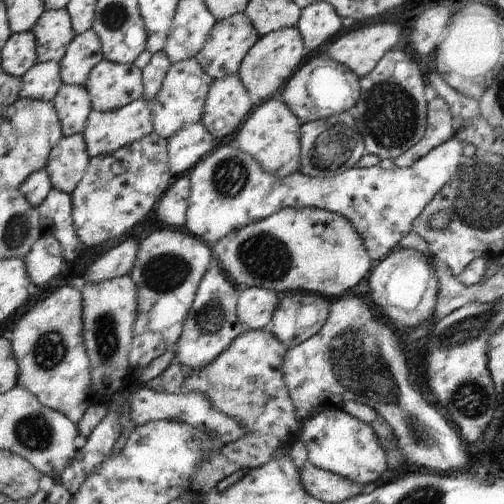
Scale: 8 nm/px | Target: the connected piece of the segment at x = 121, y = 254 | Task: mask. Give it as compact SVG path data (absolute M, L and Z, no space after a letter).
M126 240L106 251L86 270L82 276L88 283L99 283L128 276L135 263L137 243Z

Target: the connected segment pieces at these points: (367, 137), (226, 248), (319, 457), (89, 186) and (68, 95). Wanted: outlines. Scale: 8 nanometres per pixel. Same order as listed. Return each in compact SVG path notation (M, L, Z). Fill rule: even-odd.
M394 48L384 54L372 72L359 77L359 85L359 100L349 111L363 136L367 154L394 160L424 136L427 125L428 103L424 97L427 83L418 63Z
M283 208L264 220L229 232L212 245L214 259L237 287L262 287L278 294L304 291L336 299L374 267L352 222L329 210Z
M325 407L311 419L303 421L298 441L306 445L307 458L312 464L343 476L345 480L361 487L364 485L369 489L380 476L387 476L389 473L385 450L372 427L342 409Z
M154 132L119 148L112 154L92 157L89 160L86 174L71 194L72 218L76 234L86 248L94 248L110 238L118 238L135 224L142 222L170 186L173 174L169 171L167 160L167 139Z
M61 84L52 100L61 122L64 137L83 132L90 111L93 109L87 88L82 85Z

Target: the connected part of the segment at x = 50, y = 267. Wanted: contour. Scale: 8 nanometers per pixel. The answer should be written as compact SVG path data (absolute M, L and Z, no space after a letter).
M48 231L34 243L31 251L22 260L33 286L46 284L66 264L60 243Z

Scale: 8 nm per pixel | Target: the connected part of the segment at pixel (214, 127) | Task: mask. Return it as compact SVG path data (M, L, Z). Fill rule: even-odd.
M238 74L213 80L208 89L201 123L216 141L222 141L222 138L238 130L255 103Z

